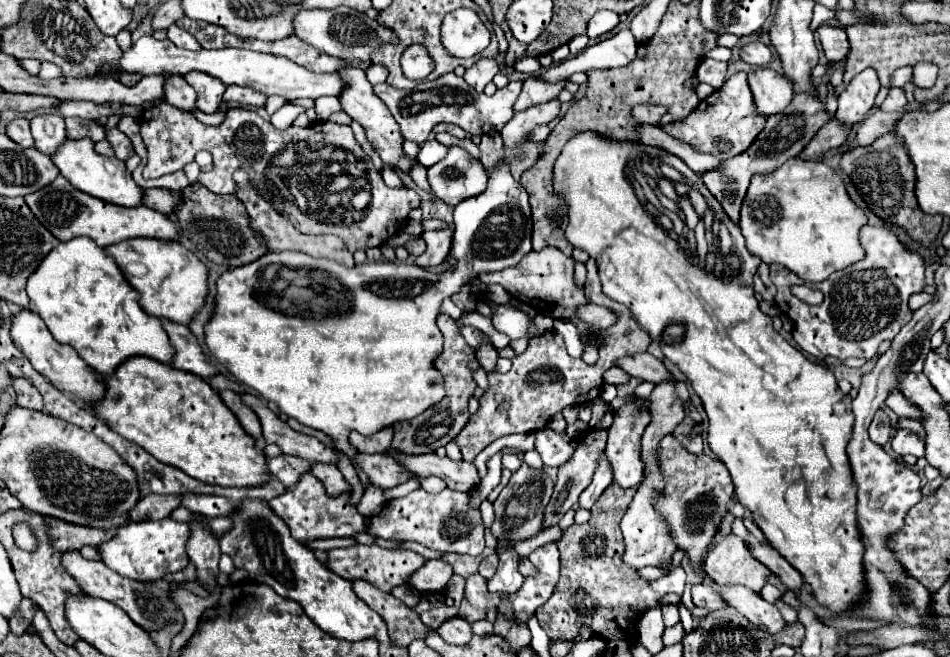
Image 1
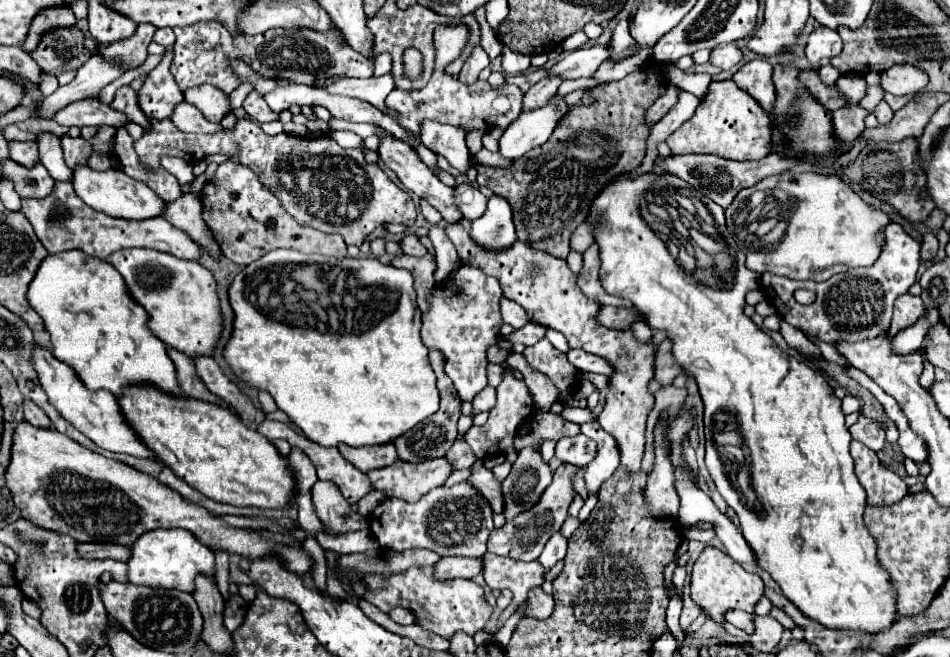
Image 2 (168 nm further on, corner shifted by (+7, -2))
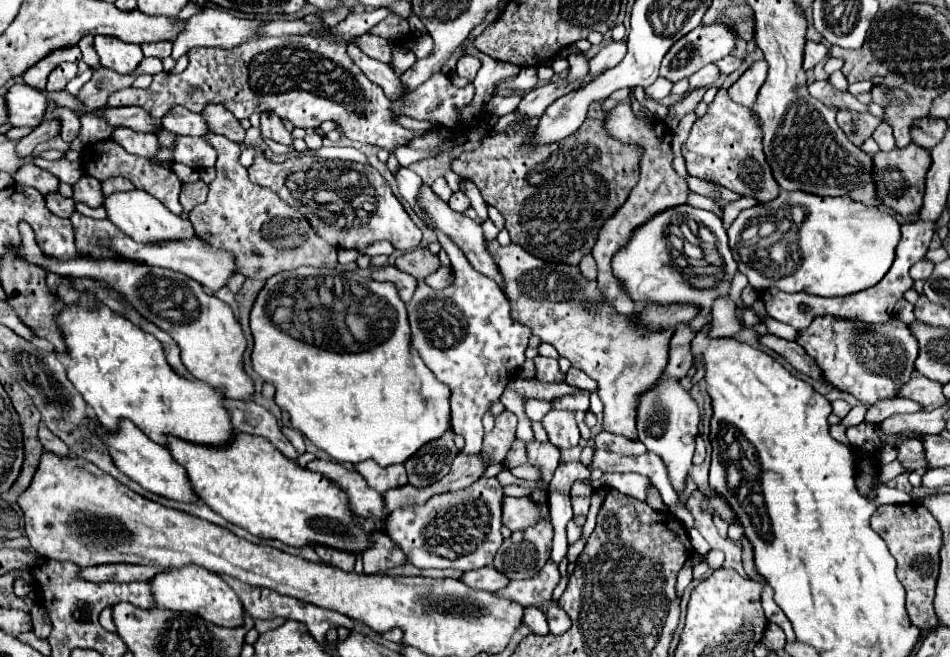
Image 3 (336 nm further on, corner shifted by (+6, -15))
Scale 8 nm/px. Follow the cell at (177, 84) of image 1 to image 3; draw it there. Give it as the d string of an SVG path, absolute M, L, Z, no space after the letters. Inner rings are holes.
M207 133L209 143L219 153L215 165L217 177L209 185L209 197L203 205L189 211L189 221L199 239L213 247L223 247L235 253L237 271L251 279L265 281L279 271L291 271L303 265L309 267L335 267L337 249L323 241L307 223L307 217L279 199L271 189L249 181L247 169L239 163L241 147L223 135Z

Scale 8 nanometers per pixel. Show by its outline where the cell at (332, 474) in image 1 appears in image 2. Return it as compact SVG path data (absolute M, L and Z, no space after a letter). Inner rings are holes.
M318 480L312 488L312 502L328 534L344 534L350 530L368 528L366 518L348 518L352 508L346 498L342 498L342 492L338 492L334 482Z

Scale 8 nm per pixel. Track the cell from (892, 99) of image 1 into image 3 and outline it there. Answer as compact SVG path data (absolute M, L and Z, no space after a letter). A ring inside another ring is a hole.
M881 123L881 125L875 129L873 139L877 141L877 145L879 145L881 151L893 151L893 149L895 149L895 139L893 139L891 127L889 127L887 123Z

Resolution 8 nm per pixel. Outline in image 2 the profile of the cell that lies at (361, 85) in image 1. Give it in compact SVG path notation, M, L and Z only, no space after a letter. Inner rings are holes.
M380 134L380 146L378 146L378 154L380 154L380 160L392 170L396 172L396 176L400 178L400 182L410 190L414 192L418 198L424 198L428 200L428 204L432 204L446 222L458 222L462 220L462 212L454 206L454 200L452 200L452 188L442 184L432 172L430 168L416 156L416 152L412 150L412 146L408 142L402 142L402 140L396 140L394 136L384 136Z

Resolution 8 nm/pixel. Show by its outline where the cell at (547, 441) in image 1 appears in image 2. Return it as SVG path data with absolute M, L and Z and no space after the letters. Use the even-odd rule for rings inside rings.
M576 434L570 438L560 438L554 448L554 458L560 462L576 464L576 466L586 466L596 454L596 442L586 438L584 434Z

